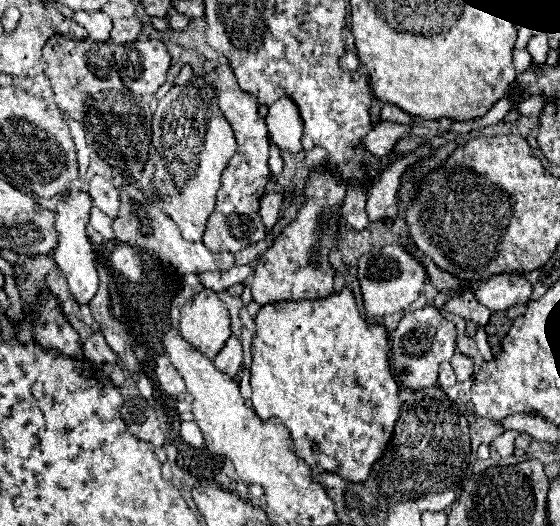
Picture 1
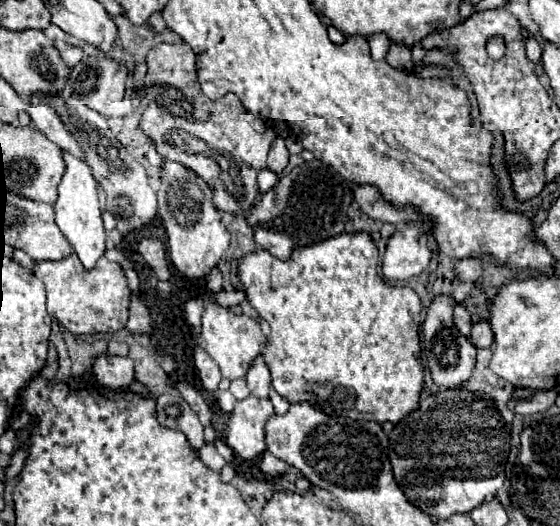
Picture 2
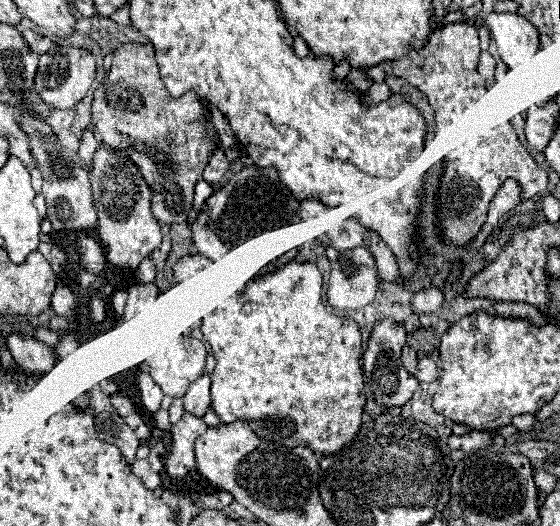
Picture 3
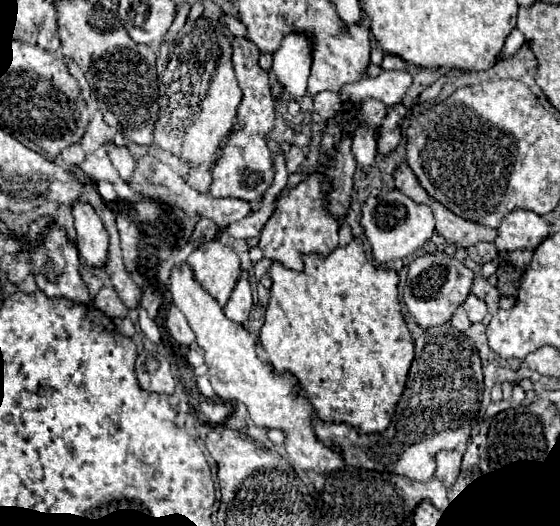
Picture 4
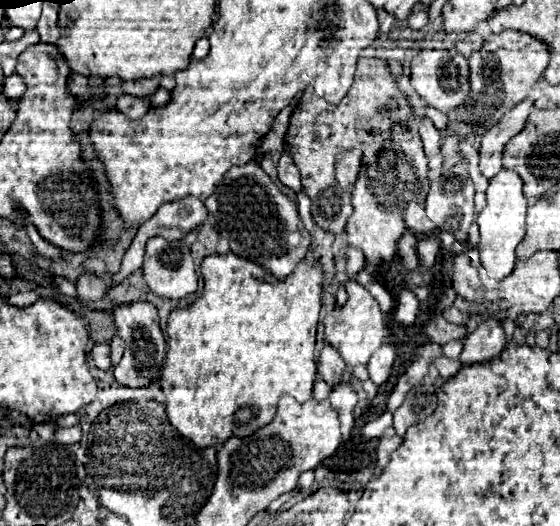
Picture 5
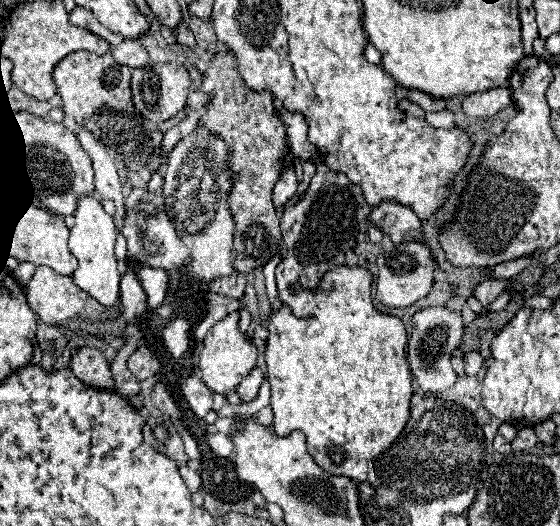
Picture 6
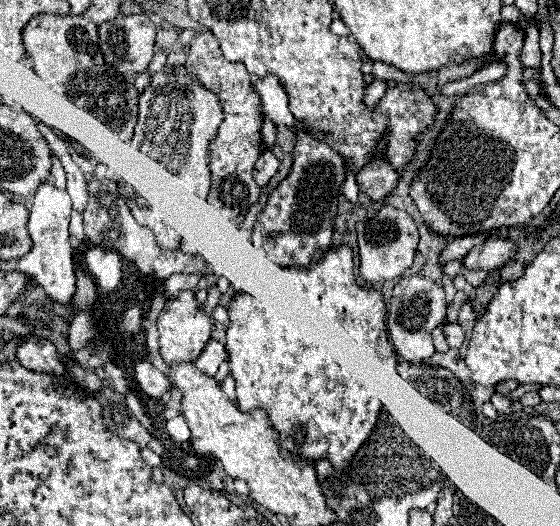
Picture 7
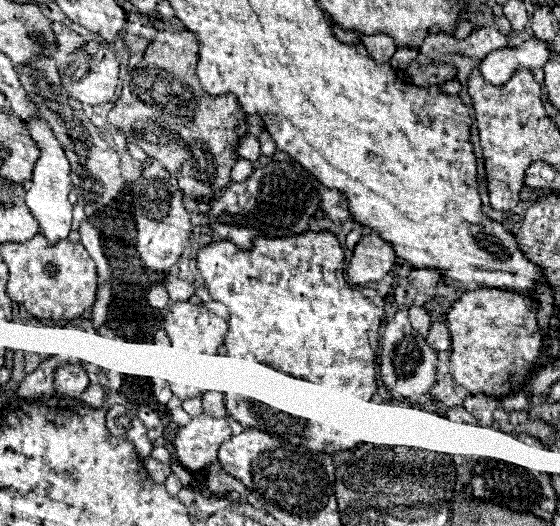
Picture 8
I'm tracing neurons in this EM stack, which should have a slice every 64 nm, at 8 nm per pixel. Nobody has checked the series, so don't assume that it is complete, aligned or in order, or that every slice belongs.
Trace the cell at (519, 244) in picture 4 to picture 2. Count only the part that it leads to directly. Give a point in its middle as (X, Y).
(468, 270)

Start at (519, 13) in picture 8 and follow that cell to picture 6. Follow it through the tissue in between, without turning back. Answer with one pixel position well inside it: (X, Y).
(550, 13)

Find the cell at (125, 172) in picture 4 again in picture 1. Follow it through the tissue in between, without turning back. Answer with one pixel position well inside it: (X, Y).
(104, 194)

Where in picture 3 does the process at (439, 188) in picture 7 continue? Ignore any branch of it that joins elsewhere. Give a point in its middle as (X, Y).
(482, 151)

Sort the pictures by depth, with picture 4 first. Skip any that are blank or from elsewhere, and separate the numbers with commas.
4, 1, 7, 6, 5, 3, 2, 8

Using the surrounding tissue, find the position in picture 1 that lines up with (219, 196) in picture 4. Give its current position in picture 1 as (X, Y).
(211, 246)

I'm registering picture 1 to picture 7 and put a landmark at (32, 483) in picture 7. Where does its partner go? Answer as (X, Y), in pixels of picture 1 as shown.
(45, 476)

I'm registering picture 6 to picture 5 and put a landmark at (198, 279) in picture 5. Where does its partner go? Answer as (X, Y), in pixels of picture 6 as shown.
(374, 288)

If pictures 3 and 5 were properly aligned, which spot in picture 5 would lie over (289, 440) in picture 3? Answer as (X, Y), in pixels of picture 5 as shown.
(243, 427)

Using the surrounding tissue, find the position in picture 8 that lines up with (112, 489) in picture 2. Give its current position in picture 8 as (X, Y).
(57, 493)

